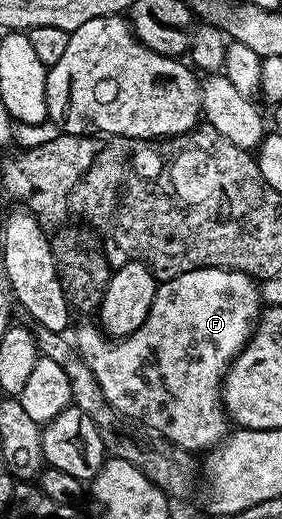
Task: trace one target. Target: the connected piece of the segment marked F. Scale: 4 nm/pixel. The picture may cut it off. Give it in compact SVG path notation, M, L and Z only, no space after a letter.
M195 269L194 271L186 271L186 275L178 275L174 279L165 281L157 288L154 303L148 313L146 323L142 323L142 327L138 327L138 331L134 331L128 337L113 339L100 328L99 324L80 325L76 329L74 344L80 358L86 363L86 367L90 367L90 371L94 373L94 379L98 379L98 387L102 387L102 395L106 395L110 407L114 407L121 417L132 423L141 421L146 428L152 429L148 431L164 437L170 444L182 447L193 455L200 455L220 444L230 432L230 418L224 412L224 399L222 396L224 376L227 375L228 369L235 361L236 356L252 340L252 334L256 332L261 312L260 285L253 278L233 269Z

